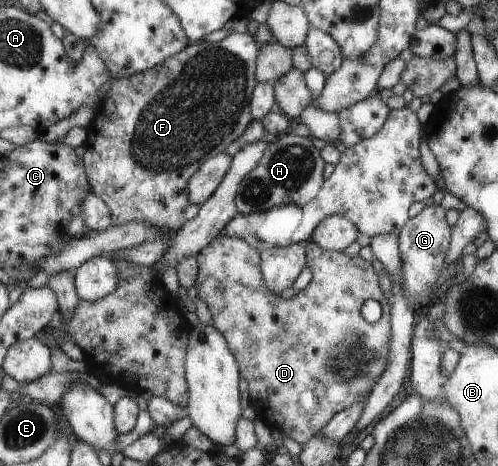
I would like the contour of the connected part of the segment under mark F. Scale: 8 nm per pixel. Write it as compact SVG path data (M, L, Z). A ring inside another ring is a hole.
M230 33L219 42L199 41L190 43L182 51L169 56L156 67L149 68L145 72L137 72L133 76L127 76L126 79L115 78L112 80L107 96L102 97L97 104L95 116L86 128L87 138L82 144L83 156L81 159L82 165L85 166L86 176L89 178L90 190L99 196L99 199L107 206L108 212L111 214L129 214L129 223L143 222L143 224L151 224L159 230L172 233L177 232L186 223L183 210L190 204L188 184L195 172L201 167L202 162L211 159L211 156L219 155L219 152L224 152L231 142L243 134L247 124L252 120L251 114L249 114L250 97L257 84L254 73L257 67L258 48L257 42L248 33Z

